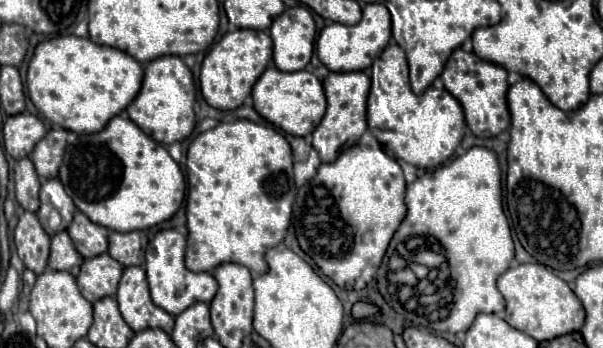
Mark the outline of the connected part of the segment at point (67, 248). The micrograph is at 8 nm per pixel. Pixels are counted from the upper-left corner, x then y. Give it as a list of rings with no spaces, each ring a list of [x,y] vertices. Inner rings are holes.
[[[58,232],[52,236],[52,250],[50,250],[50,258],[48,258],[48,268],[64,270],[64,272],[70,272],[72,276],[78,276],[82,260],[84,258],[76,252],[68,232]]]

